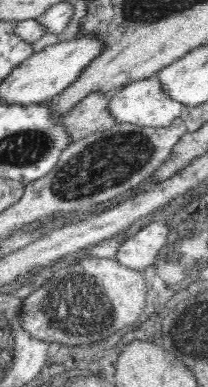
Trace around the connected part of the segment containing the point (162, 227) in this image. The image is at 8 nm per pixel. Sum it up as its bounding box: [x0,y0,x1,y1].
[116,222,167,272]

